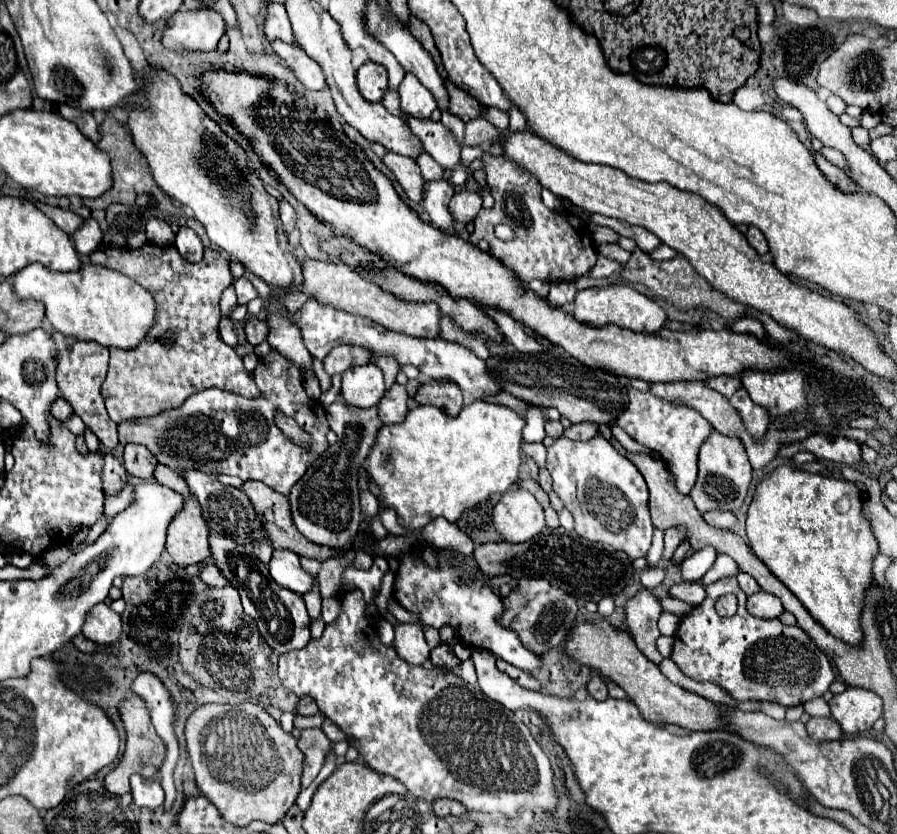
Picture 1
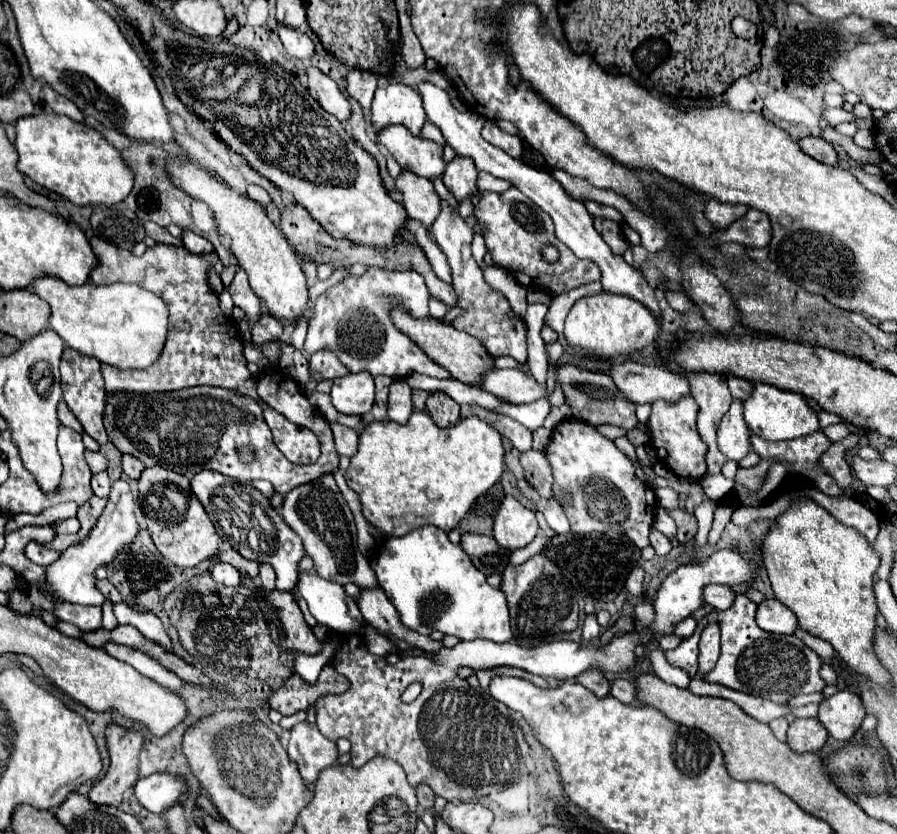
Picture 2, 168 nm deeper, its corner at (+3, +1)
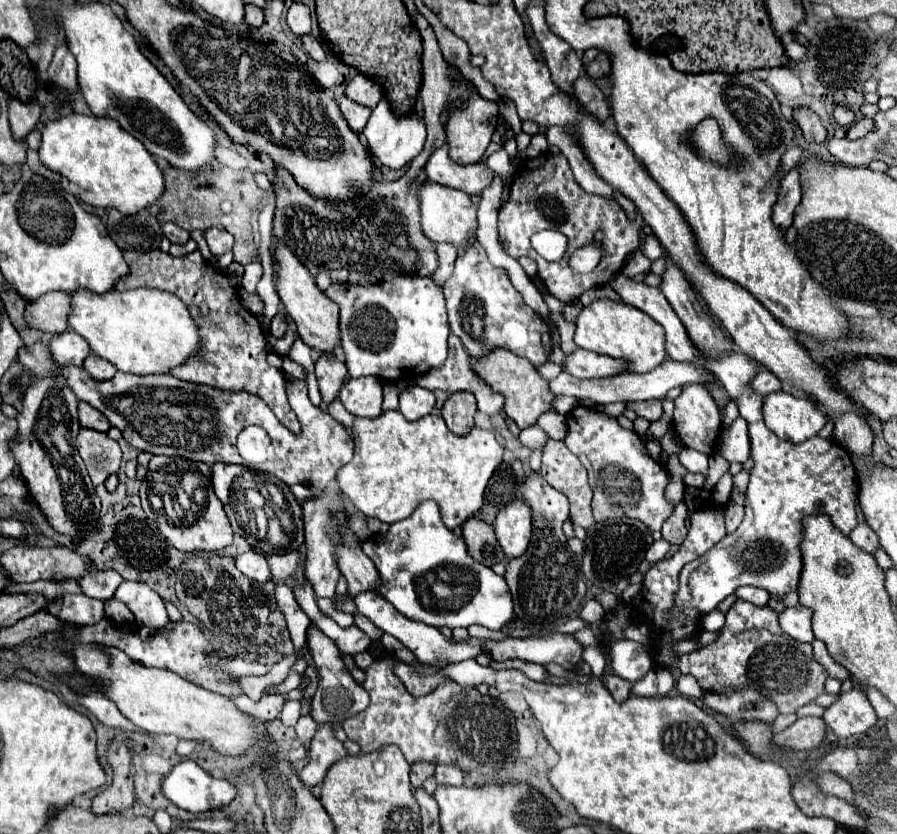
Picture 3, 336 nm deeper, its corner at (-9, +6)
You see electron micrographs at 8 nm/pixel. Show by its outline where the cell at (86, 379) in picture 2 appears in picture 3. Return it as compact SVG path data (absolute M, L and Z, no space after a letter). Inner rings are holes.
M90 354L90 358L84 362L84 370L88 370L88 374L96 380L108 380L116 374L116 368L108 360L94 354Z

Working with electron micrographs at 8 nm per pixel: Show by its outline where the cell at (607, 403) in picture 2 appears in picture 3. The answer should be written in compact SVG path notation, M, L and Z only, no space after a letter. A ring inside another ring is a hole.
M660 400L632 402L632 404L628 404L628 408L636 410L638 416L642 416L642 418L646 418L646 420L650 420L650 422L654 422L654 420L658 420L658 418L662 416L662 402L660 402Z

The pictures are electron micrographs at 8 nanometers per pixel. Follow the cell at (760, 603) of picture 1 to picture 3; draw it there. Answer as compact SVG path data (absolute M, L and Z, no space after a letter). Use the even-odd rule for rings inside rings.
M794 606L794 608L786 608L780 616L780 628L794 640L798 642L812 642L814 634L812 634L812 610L804 608L804 606Z

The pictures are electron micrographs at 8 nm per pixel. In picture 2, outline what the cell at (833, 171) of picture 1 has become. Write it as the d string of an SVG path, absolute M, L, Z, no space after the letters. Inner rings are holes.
M804 137L804 139L798 141L798 145L800 145L810 157L814 157L816 161L820 161L820 163L824 163L824 165L828 165L828 167L838 167L838 165L840 165L836 149L834 149L830 143L826 143L822 137Z

